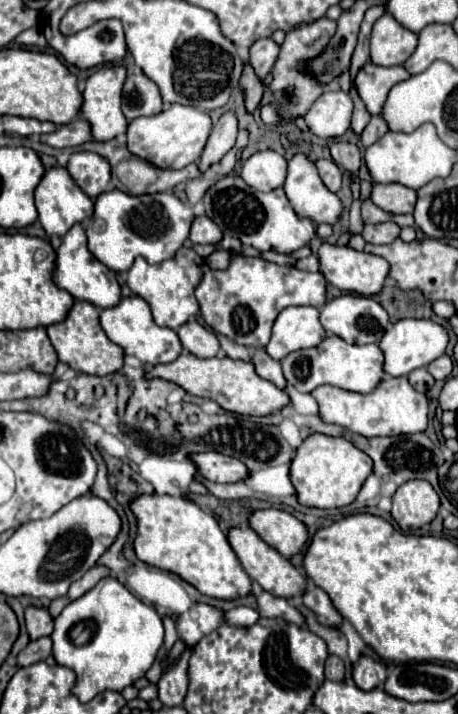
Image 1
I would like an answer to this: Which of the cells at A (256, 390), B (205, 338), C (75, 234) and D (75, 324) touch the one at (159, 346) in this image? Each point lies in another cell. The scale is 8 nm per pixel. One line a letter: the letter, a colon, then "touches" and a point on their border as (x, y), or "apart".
A: touches (165, 362)
B: touches (179, 340)
C: touches (112, 305)
D: touches (108, 336)

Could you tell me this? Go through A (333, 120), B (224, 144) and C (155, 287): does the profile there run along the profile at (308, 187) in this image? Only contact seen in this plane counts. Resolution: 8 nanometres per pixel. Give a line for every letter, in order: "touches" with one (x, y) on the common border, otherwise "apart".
A: apart
B: apart
C: apart

